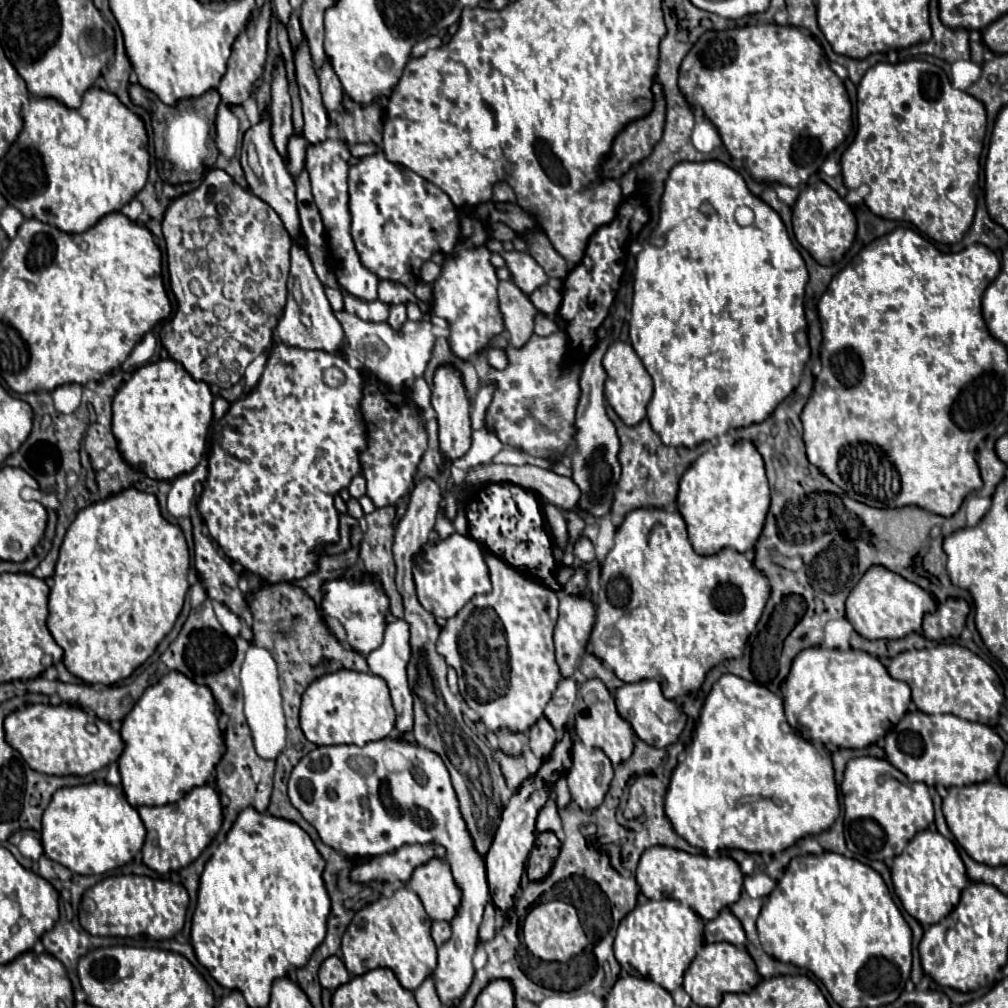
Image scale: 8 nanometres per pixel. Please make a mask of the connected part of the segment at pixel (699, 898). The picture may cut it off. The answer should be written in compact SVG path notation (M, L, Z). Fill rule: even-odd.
M653 846L643 852L637 866L637 884L647 898L675 898L687 904L703 920L713 920L721 908L739 900L743 888L743 872L729 856L709 858L703 854L687 854L669 846Z

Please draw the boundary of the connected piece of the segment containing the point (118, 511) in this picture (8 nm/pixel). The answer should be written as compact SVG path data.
M129 488L129 492L119 492L117 496L109 496L105 500L99 500L99 502L93 502L89 504L87 508L79 510L77 512L77 518L71 522L71 526L67 528L65 532L65 538L63 538L63 544L61 544L61 550L59 550L59 560L55 564L55 574L53 574L53 588L51 588L51 594L49 594L49 618L47 618L47 628L51 632L51 636L55 638L55 642L63 648L65 656L63 656L63 662L65 666L75 674L79 676L83 682L87 684L115 684L123 678L127 678L137 666L141 666L157 648L157 644L163 640L163 636L173 628L181 608L183 608L183 602L185 602L185 596L187 596L187 590L189 590L189 582L187 582L187 570L189 570L189 562L191 562L191 556L189 556L189 548L187 548L187 542L185 542L185 536L181 532L181 528L177 524L171 524L163 518L161 514L161 508L159 508L159 502L155 498L155 494L149 494L149 492L141 492L141 490L135 490L135 488Z

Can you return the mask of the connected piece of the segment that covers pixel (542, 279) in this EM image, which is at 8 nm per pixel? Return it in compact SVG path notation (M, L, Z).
M493 238L487 242L487 248L489 248L491 252L501 252L501 254L503 254L503 258L505 258L505 262L507 262L507 268L509 268L509 272L513 274L513 282L515 282L525 294L531 294L535 288L539 288L539 286L543 286L543 284L549 282L549 278L547 278L547 274L543 272L543 268L541 268L541 266L533 260L533 256L529 256L527 252L517 252L517 250L505 252L503 246L501 246L501 242L497 242L497 240L493 240Z

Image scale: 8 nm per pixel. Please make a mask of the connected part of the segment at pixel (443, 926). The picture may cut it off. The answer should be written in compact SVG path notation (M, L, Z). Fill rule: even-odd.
M433 920L431 922L431 936L433 936L437 946L441 946L445 940L449 940L449 936L451 936L449 922L445 922L445 920Z

